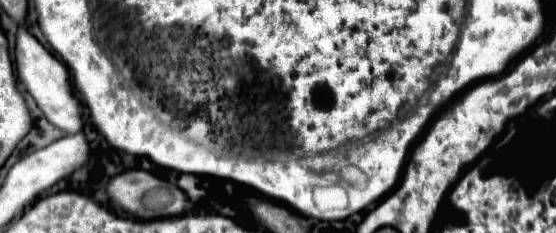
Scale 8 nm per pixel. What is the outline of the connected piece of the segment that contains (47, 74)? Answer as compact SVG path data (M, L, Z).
M18 30L16 34L16 70L18 70L18 80L26 86L28 94L36 100L38 108L42 110L42 114L46 116L46 120L50 124L54 124L56 128L74 134L82 130L82 116L80 116L80 102L74 98L72 88L70 88L70 80L68 80L68 68L56 60L30 32L26 30Z

